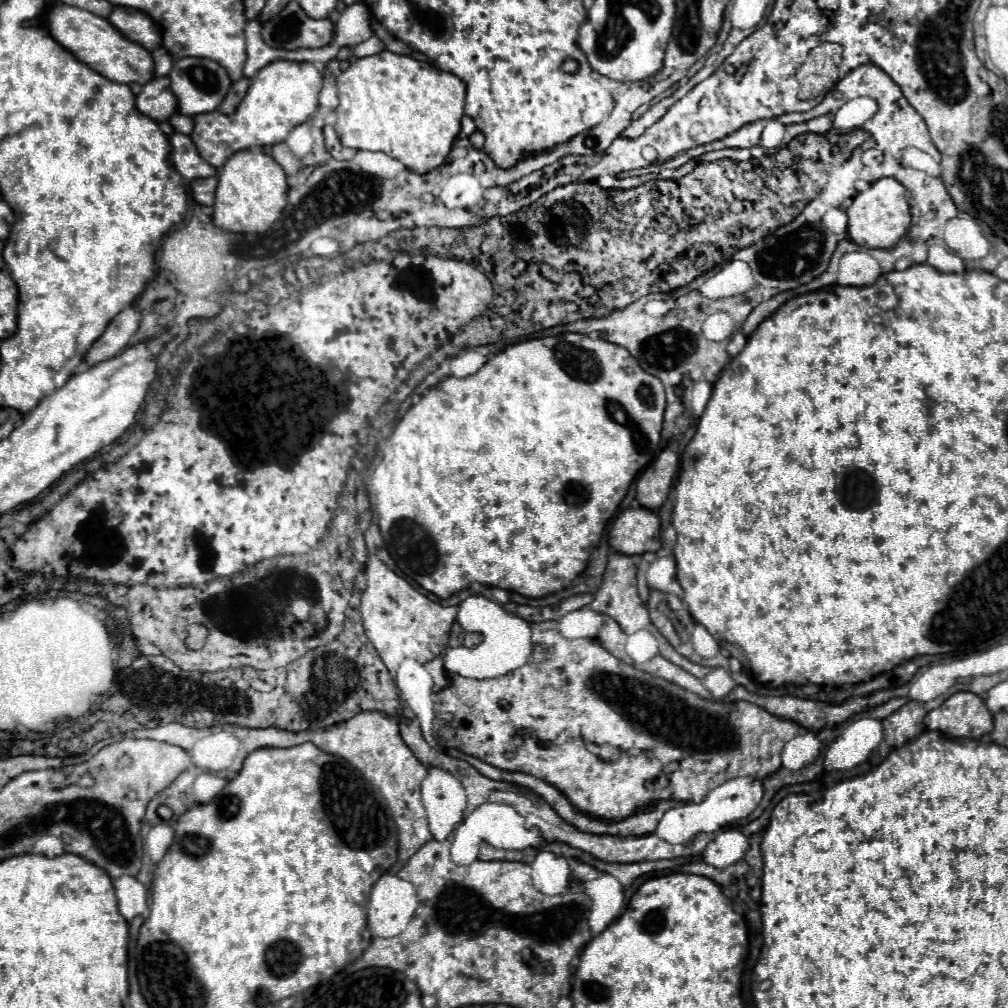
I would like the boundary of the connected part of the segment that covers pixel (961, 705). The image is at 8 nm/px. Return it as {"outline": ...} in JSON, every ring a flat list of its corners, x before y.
{"outline":[[972,692,952,694,942,706,926,714,924,724,928,730,964,738,980,738,994,728,990,710]]}

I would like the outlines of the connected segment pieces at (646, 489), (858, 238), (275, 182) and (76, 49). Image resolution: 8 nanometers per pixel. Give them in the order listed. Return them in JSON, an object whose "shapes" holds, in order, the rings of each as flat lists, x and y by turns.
{"shapes":[[[668,446,660,452,654,464,650,464,636,480,636,500,648,510,658,510,668,498,672,478,678,468,678,456]],[[882,178,870,184,868,190,856,194,846,214,848,214,848,236,862,248,892,248,908,232,912,220,906,188,894,178]],[[240,150,228,158,218,172,218,188,214,202,214,224,226,232,262,234,282,214,286,206,286,174,282,166,262,150]],[[54,2,46,8,46,28,50,34,66,48,70,50,80,62,88,64,98,74,106,76,112,82,120,84,148,84,154,78,154,60,144,46,124,38,106,18,100,18,88,10,80,10,62,2]]]}

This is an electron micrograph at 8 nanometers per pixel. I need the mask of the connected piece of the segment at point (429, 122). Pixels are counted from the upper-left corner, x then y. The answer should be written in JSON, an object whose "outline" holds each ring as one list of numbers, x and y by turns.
{"outline":[[384,50,374,56,358,58,354,64,350,64,348,70,344,70,336,78,336,84,340,104,336,108,338,118,334,130,342,146,384,152,390,158,400,160,414,174,428,174,444,164,456,136,460,134,460,120,464,116,466,84,458,76,444,70,436,70,434,66,420,62,412,56,400,56,390,50]]}

